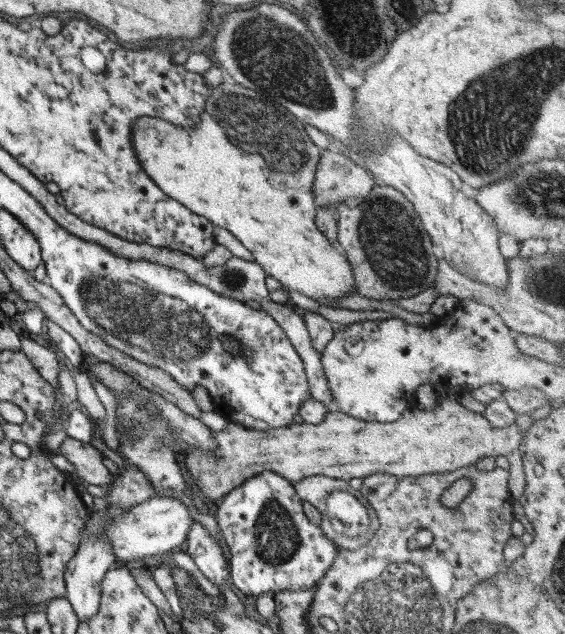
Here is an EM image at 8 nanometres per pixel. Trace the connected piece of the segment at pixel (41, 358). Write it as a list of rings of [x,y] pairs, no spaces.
[[[20,336],[20,343],[21,351],[27,355],[42,377],[50,382],[54,388],[58,388],[58,374],[62,356],[57,356],[51,349],[39,345],[36,341],[25,336]]]

